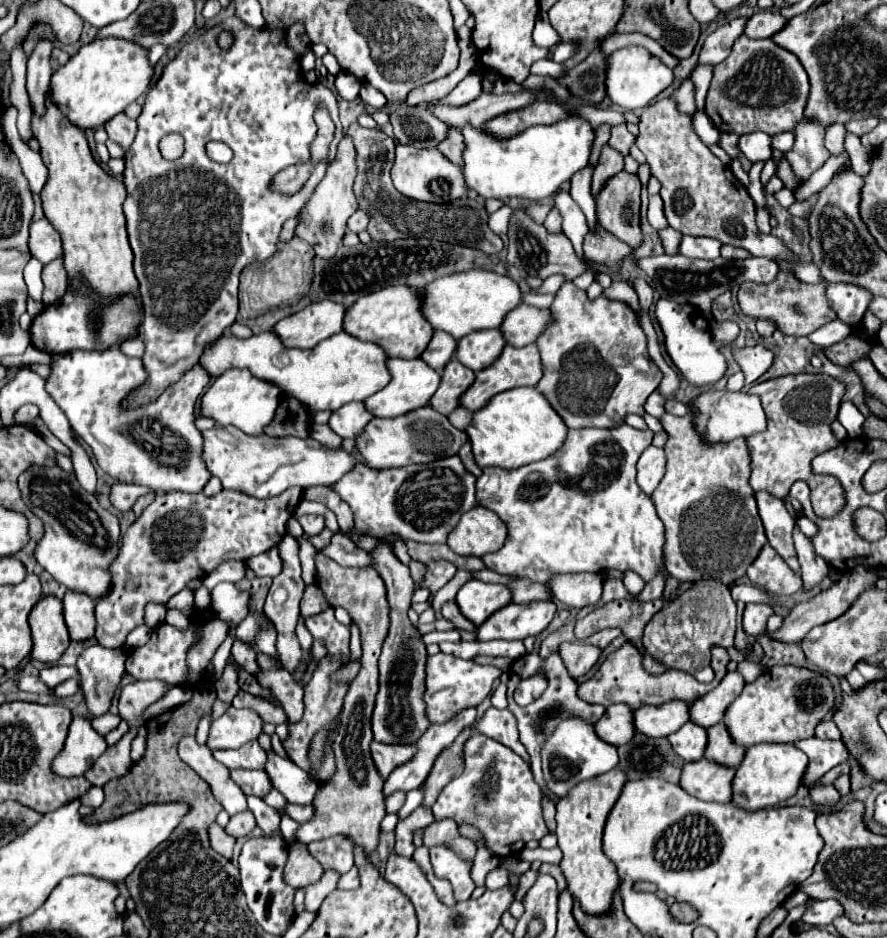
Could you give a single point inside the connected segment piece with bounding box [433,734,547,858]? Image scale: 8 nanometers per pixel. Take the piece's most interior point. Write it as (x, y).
(496, 793)

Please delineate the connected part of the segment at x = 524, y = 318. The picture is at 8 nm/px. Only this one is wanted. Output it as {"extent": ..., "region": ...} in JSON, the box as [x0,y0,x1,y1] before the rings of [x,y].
{"extent":[499,302,549,348],"region":[[[521,302],[505,316],[499,330],[507,344],[521,348],[533,344],[547,324],[549,324],[549,310],[539,310],[535,306]]]}

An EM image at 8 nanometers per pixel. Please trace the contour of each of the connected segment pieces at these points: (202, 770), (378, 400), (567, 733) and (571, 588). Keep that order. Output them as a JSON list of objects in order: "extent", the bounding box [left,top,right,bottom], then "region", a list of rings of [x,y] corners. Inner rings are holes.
[{"extent":[179,736,247,816],"region":[[[185,736],[179,742],[179,756],[211,786],[215,800],[227,810],[227,814],[233,816],[247,808],[247,798],[243,790],[231,780],[227,766],[217,762],[207,746],[199,746],[195,736]]]},{"extent":[363,358,439,418],"region":[[[389,358],[387,360],[387,370],[391,374],[389,384],[363,402],[367,412],[371,412],[377,418],[395,418],[399,414],[407,414],[407,412],[411,412],[411,410],[415,410],[419,406],[425,406],[429,402],[431,394],[439,386],[439,374],[435,370],[431,370],[421,358],[415,358],[415,360]]]},{"extent":[541,718,619,798],"region":[[[569,718],[559,724],[555,734],[551,734],[551,738],[547,738],[547,742],[541,750],[541,758],[543,758],[543,776],[547,780],[547,786],[559,798],[569,794],[569,790],[573,786],[577,786],[579,782],[597,778],[597,776],[605,774],[607,770],[613,770],[619,762],[615,746],[599,740],[597,734],[593,734],[593,724],[579,722],[579,718]]]},{"extent":[551,574,603,608],"region":[[[565,574],[551,580],[553,594],[569,608],[597,604],[603,592],[603,576],[599,574]]]}]

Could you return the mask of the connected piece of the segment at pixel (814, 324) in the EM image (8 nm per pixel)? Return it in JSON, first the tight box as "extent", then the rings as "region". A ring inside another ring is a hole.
{"extent":[737,270,835,337],"region":[[[779,270],[775,280],[769,284],[743,282],[739,286],[737,302],[745,316],[755,318],[755,320],[769,320],[785,336],[807,337],[823,324],[835,320],[835,314],[831,314],[831,308],[827,306],[827,298],[825,298],[823,290],[825,290],[825,282],[805,284],[805,282],[797,280],[791,272]],[[781,298],[785,298],[785,300],[781,300]]]}

